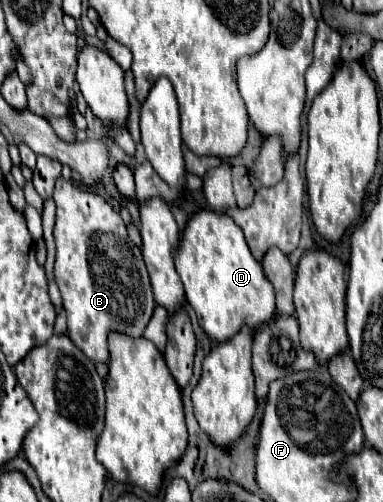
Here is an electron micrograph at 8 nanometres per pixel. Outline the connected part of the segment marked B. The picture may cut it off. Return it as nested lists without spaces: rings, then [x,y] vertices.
[[[60,177],[54,187],[54,203],[56,203],[56,225],[54,225],[54,241],[56,241],[56,263],[54,277],[58,289],[62,293],[64,311],[68,319],[68,337],[88,359],[94,363],[108,363],[108,333],[118,331],[128,337],[142,337],[152,311],[154,311],[154,295],[148,279],[148,271],[142,259],[142,251],[128,239],[124,221],[120,213],[112,209],[112,205],[102,197],[84,187],[74,185]]]

